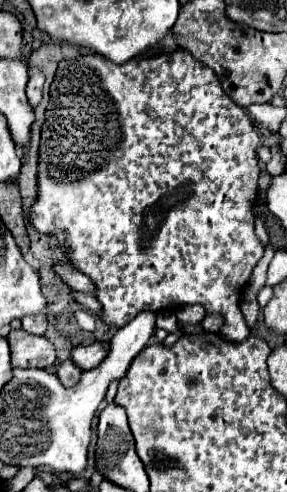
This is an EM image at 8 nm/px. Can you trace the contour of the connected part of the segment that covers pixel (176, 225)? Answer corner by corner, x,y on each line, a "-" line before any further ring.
185,50
161,54
155,58
129,60
129,64
113,64
111,60
105,60
97,54
81,54
77,58
61,60
51,84
51,100
45,112
39,148
39,198
31,206
31,224
39,232
57,236
61,244
65,242
71,248
69,258
73,260
77,270
87,274
97,284
97,300
103,306
103,320
109,326
121,328
143,310
159,312
161,308
201,304
207,314
221,316
221,338
229,342
243,342
249,336
249,328
239,306
241,290
249,282
253,268
263,256
263,246
255,236
255,216
251,208
255,202
255,190
261,172
257,146
259,134
251,118
223,92
215,72

